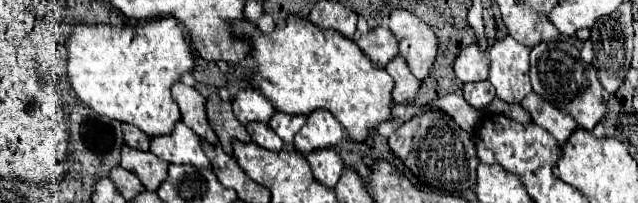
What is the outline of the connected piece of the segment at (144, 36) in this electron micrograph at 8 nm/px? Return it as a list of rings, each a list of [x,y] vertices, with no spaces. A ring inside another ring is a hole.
[[[149,18],[141,20],[139,24],[75,24],[69,40],[65,42],[67,48],[67,78],[71,82],[73,92],[77,98],[99,112],[101,116],[129,122],[143,130],[149,138],[171,132],[173,124],[179,122],[179,108],[171,98],[171,84],[179,80],[183,72],[193,68],[193,54],[191,46],[185,38],[183,26],[171,18]]]

